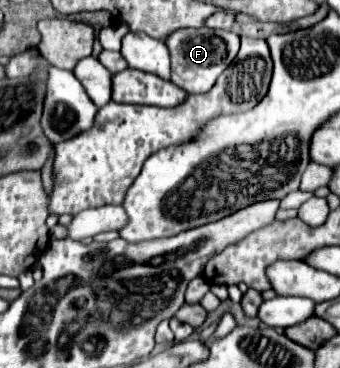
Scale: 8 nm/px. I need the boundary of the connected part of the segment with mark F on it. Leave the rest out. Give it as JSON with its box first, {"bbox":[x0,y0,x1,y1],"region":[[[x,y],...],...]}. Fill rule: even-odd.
{"bbox":[166,28,240,94],"region":[[[188,28],[178,30],[166,38],[166,46],[172,58],[172,82],[186,90],[188,94],[208,92],[216,78],[232,64],[240,48],[240,36],[236,32],[226,30],[210,30],[210,28]]]}

